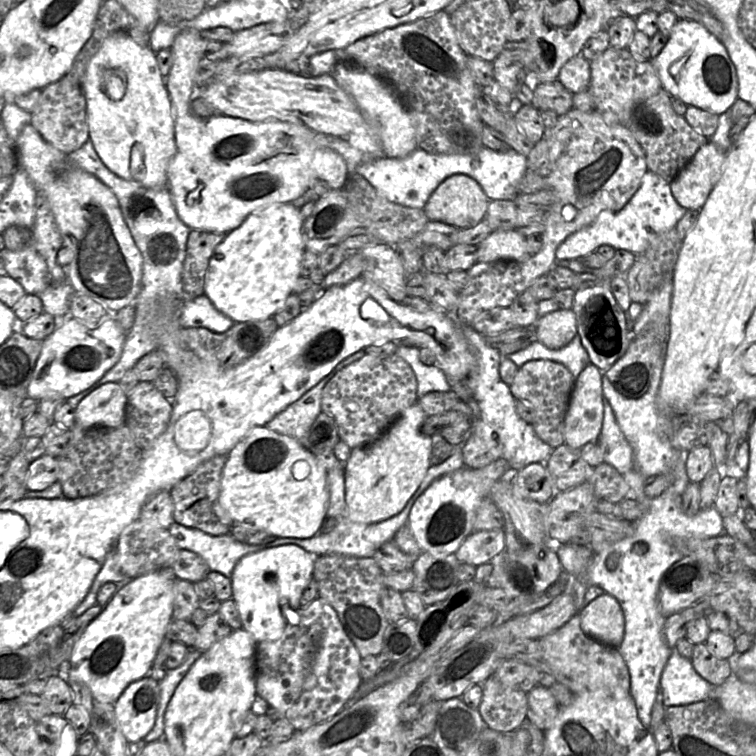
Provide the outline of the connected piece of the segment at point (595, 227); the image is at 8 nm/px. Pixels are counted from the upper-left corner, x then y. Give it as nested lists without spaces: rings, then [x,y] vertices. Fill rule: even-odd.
[[[647,170],[638,190],[621,210],[603,211],[593,223],[571,234],[558,246],[556,258],[557,260],[577,259],[595,252],[601,245],[610,245],[615,250],[627,250],[635,255],[642,254],[657,238],[673,229],[686,211],[687,209],[681,206],[672,195],[670,183]]]

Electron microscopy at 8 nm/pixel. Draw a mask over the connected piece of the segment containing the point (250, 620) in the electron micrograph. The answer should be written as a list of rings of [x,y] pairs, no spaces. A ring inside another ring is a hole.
[[[281,545],[250,553],[234,567],[230,578],[232,598],[239,612],[242,628],[256,642],[272,641],[281,637],[285,626],[300,608],[301,595],[313,578],[315,561],[319,556],[297,545]]]

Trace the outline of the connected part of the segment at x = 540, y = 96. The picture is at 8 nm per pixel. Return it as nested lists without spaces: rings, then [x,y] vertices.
[[[558,80],[541,83],[533,89],[531,105],[539,111],[553,110],[560,116],[573,109],[573,95]]]

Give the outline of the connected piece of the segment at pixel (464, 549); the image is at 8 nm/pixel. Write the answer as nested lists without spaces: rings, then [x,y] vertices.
[[[503,528],[473,531],[455,552],[459,562],[479,566],[490,562],[505,548]]]

